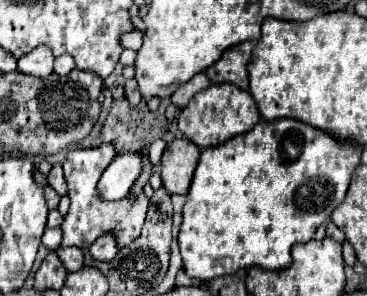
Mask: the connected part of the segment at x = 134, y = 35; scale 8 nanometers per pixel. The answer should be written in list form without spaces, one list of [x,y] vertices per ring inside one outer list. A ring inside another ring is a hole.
[[[132,30],[132,32],[122,34],[122,36],[120,36],[120,44],[122,44],[122,48],[138,50],[140,44],[142,44],[142,32],[140,32],[140,30]]]

